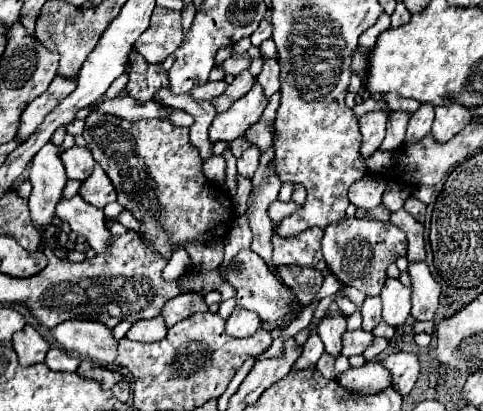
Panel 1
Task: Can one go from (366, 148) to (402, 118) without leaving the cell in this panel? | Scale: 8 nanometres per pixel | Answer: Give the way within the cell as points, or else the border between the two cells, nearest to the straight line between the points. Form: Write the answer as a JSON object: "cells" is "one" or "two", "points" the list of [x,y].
{"cells":"two","points":[[380,149],[382,141],[385,139],[386,123],[389,117],[389,111]]}

